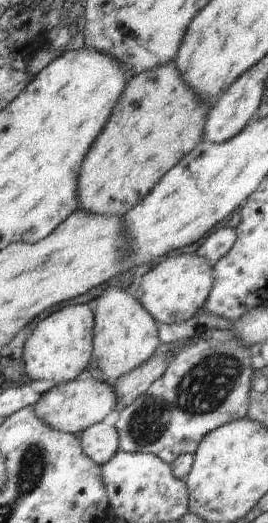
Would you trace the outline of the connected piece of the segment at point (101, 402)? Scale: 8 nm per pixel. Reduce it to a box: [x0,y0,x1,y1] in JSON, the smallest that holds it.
[33,376,117,435]

